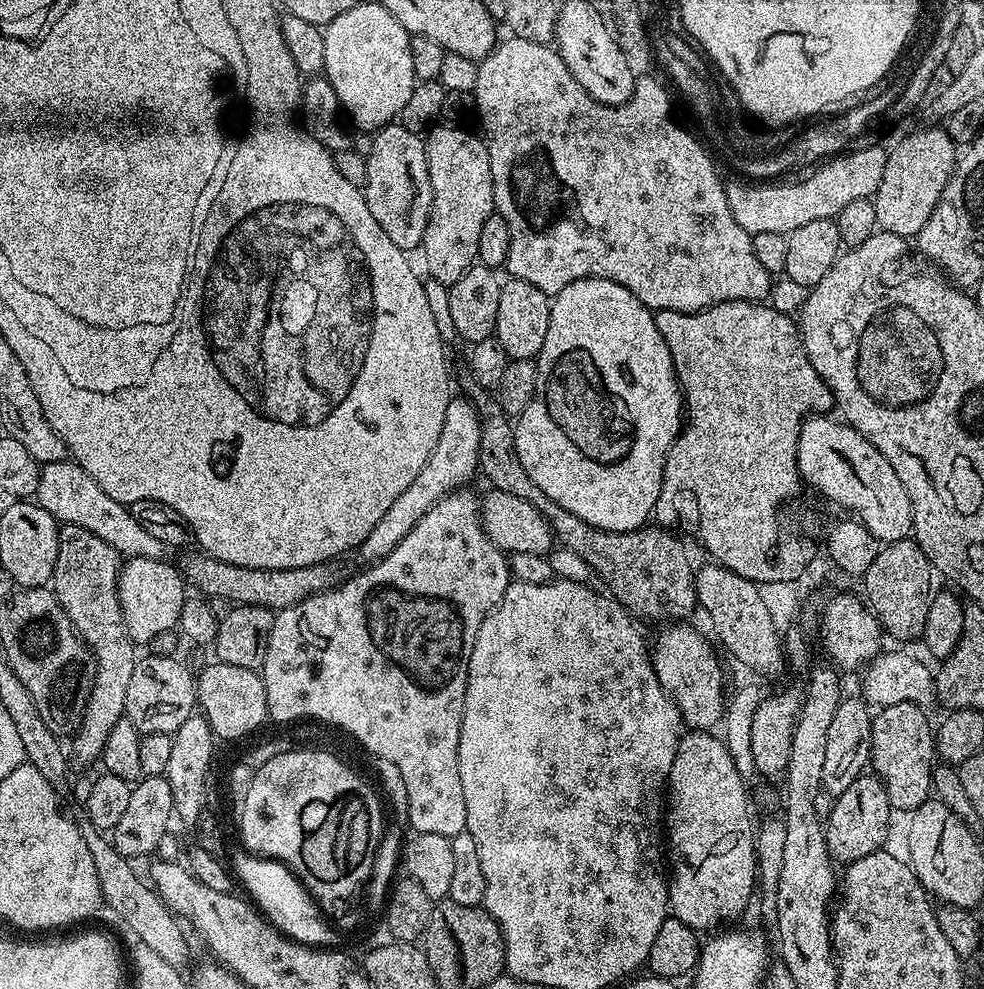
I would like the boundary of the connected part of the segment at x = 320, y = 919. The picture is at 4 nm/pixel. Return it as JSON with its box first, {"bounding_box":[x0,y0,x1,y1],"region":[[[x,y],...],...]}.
{"bounding_box":[230,848,339,948],"region":[[[238,848],[233,854],[230,864],[237,881],[241,881],[248,890],[247,895],[251,901],[265,919],[287,939],[307,944],[309,947],[328,948],[337,945],[334,943],[338,940],[339,931],[331,926],[317,901],[312,899],[307,888],[293,875],[291,869],[279,861],[257,856],[242,848]]]}

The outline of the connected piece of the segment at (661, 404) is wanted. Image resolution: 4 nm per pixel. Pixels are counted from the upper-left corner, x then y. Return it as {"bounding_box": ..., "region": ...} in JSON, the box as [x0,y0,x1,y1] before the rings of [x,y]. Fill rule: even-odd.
{"bounding_box":[514,276,682,532],"region":[[[593,276],[589,280],[575,280],[574,282],[570,282],[570,286],[566,286],[561,292],[556,293],[554,299],[551,301],[551,306],[550,326],[546,326],[546,342],[542,342],[540,355],[535,359],[536,389],[534,390],[534,398],[530,398],[530,406],[526,406],[526,410],[522,410],[522,414],[514,424],[518,462],[522,462],[522,470],[526,470],[526,474],[530,474],[531,480],[542,489],[542,494],[546,494],[546,498],[558,502],[558,506],[562,506],[562,510],[570,510],[570,514],[578,514],[578,518],[582,518],[582,522],[590,522],[590,526],[601,528],[607,532],[634,532],[638,528],[645,527],[649,523],[650,517],[655,513],[658,494],[662,490],[664,463],[668,457],[670,446],[675,442],[676,437],[679,436],[682,427],[682,393],[680,391],[680,383],[676,381],[676,371],[672,365],[670,350],[666,346],[662,334],[658,334],[658,326],[656,325],[653,309],[647,308],[642,302],[638,302],[638,298],[634,298],[634,294],[630,294],[630,290],[626,290],[626,286],[618,286],[618,282],[599,280]]]}

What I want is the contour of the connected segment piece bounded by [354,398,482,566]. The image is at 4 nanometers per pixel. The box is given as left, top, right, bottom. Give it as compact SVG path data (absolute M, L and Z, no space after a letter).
M454 398L450 401L446 406L446 418L442 418L442 434L438 434L438 442L430 458L426 458L426 466L418 470L414 482L410 482L410 486L406 486L406 490L402 490L402 494L394 498L390 510L386 510L378 526L374 526L374 530L370 530L370 534L366 534L366 538L362 538L360 545L354 549L354 556L361 560L361 565L375 564L386 558L386 554L390 554L390 550L394 550L394 546L398 546L398 542L402 542L402 538L406 538L406 534L414 530L418 518L422 518L422 514L426 514L430 506L437 504L443 496L463 489L467 485L464 483L472 475L477 475L480 467L481 419L471 399Z

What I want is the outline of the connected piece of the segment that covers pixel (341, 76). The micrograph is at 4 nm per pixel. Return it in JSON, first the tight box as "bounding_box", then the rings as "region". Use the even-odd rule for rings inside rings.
{"bounding_box":[323,2,417,128],"region":[[[362,2],[323,25],[326,62],[323,75],[334,86],[347,119],[360,128],[385,128],[403,113],[417,79],[410,59],[412,36],[379,2]]]}

